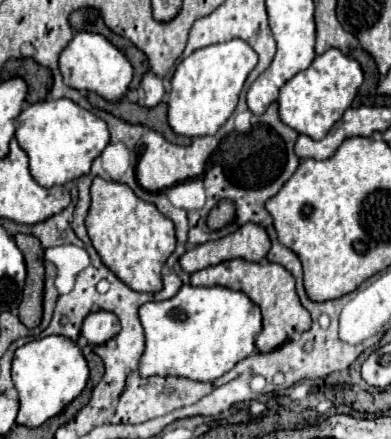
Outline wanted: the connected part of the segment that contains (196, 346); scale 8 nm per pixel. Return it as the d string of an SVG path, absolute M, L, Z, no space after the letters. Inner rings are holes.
M182 284L178 294L140 306L140 322L146 332L146 350L140 358L140 376L184 376L198 382L214 382L226 374L236 362L254 354L254 338L262 330L260 308L244 294L224 286L192 286Z

